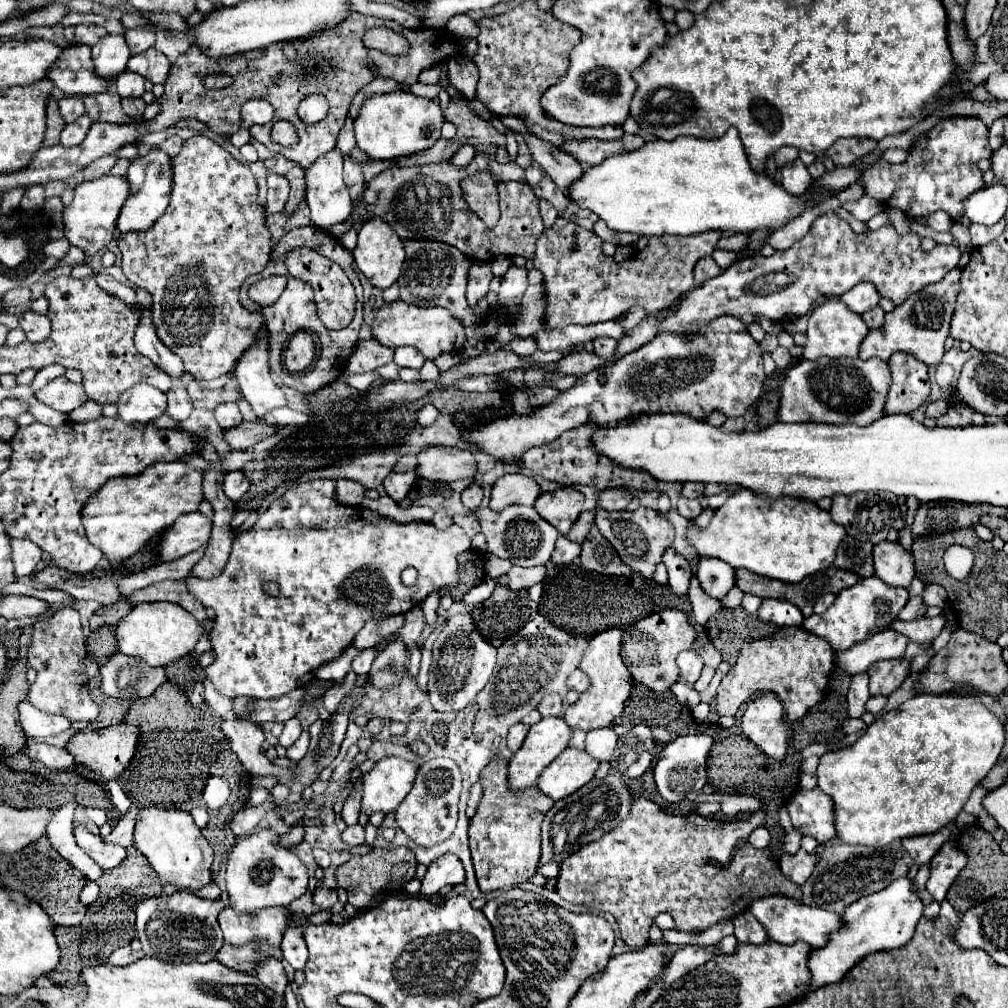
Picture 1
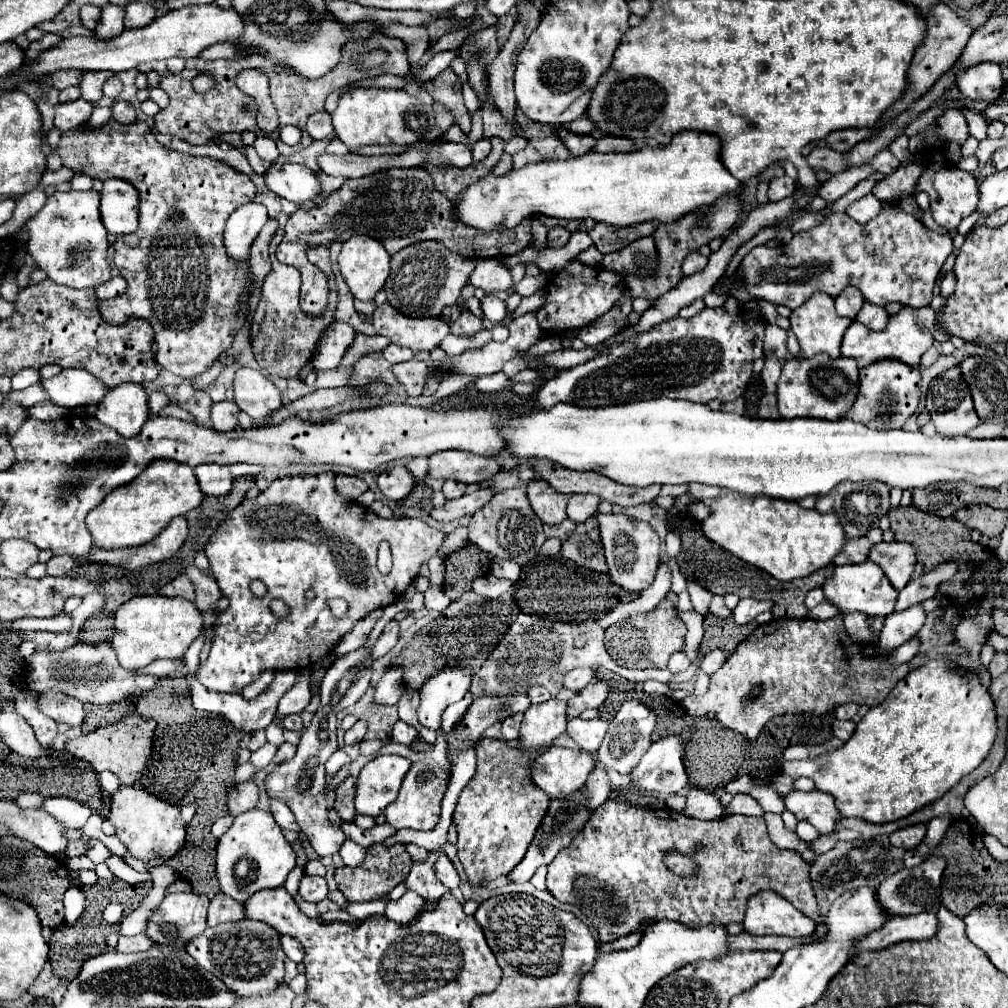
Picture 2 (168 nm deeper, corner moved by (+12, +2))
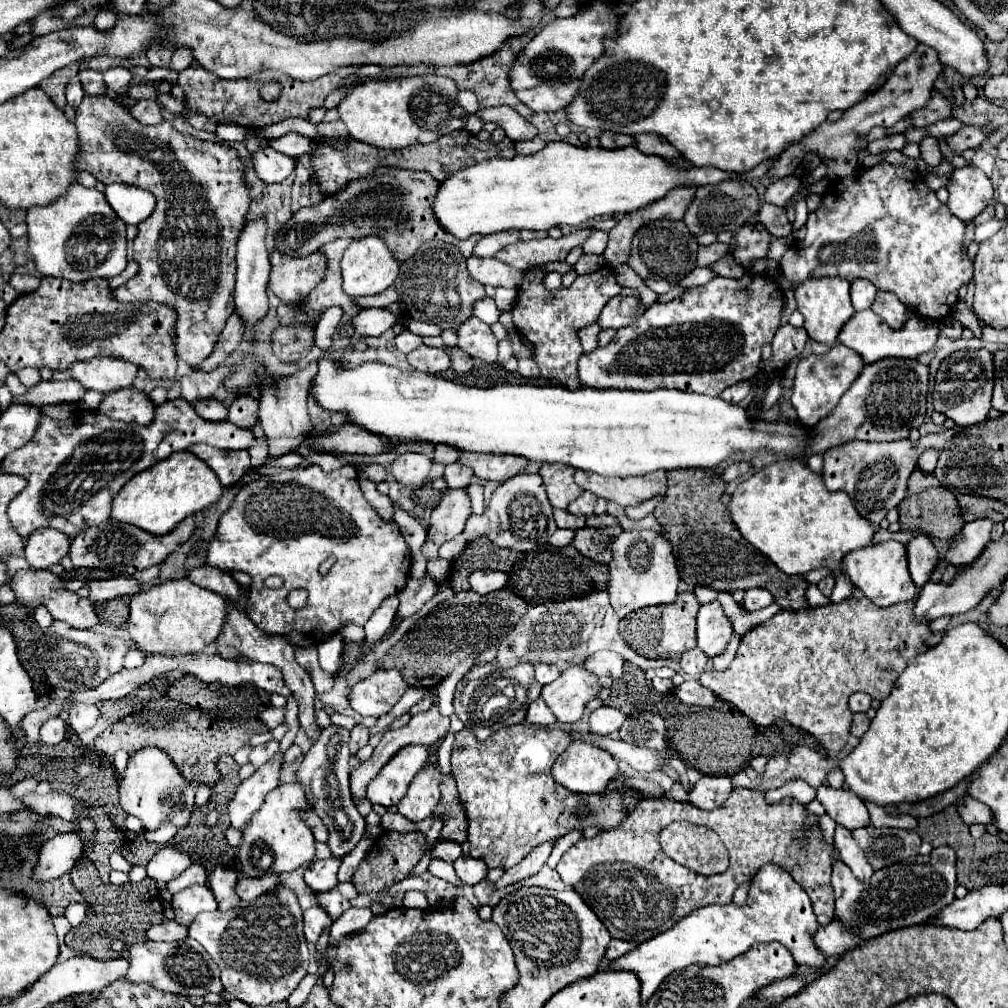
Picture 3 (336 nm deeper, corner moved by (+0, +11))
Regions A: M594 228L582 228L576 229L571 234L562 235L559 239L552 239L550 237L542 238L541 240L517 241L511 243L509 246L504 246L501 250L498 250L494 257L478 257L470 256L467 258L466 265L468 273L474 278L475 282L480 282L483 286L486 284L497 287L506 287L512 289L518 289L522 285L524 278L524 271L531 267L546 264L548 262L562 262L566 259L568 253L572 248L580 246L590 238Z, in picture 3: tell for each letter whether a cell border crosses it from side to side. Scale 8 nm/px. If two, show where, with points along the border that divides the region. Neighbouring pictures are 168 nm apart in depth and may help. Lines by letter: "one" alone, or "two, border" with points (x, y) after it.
A: two, border (492, 257), (508, 264), (523, 271)

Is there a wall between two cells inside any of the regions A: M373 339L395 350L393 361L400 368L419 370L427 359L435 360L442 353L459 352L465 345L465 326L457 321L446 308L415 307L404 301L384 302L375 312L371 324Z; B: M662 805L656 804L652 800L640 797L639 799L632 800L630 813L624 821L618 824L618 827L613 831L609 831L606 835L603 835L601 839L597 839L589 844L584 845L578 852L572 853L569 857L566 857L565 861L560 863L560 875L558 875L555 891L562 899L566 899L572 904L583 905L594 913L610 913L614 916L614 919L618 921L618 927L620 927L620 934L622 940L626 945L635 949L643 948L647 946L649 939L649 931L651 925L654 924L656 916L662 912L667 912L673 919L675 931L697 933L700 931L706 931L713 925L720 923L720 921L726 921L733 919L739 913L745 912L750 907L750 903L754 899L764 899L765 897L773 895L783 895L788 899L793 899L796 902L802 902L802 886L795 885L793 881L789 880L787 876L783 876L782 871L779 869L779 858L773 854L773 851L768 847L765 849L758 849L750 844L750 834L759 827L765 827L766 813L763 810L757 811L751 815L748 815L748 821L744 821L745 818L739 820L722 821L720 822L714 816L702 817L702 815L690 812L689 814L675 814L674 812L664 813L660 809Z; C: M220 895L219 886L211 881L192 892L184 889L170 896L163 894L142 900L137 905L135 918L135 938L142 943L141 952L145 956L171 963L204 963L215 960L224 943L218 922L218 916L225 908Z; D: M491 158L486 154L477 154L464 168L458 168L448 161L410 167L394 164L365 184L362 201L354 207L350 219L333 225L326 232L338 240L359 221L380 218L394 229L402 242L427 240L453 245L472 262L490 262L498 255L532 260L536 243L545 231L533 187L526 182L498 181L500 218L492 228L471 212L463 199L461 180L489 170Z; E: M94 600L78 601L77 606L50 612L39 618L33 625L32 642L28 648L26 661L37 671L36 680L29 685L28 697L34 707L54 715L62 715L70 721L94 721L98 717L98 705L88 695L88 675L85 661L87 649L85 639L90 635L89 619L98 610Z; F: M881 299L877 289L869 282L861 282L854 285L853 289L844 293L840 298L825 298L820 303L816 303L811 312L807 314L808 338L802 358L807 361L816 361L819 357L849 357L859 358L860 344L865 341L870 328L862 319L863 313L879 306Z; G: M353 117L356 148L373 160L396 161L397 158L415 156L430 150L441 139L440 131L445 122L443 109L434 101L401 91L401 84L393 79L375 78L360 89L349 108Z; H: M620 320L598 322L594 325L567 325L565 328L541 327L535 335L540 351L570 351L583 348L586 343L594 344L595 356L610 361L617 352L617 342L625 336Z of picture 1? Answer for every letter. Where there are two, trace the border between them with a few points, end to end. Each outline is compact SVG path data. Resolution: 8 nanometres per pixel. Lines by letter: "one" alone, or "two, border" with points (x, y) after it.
A: two, border (395, 350), (398, 346), (402, 345), (413, 346), (426, 359)
B: one
C: two, border (191, 892), (201, 898), (212, 900), (218, 898)
D: one
E: two, border (75, 607), (80, 618), (81, 632), (85, 638)
F: two, border (840, 298), (851, 310), (861, 315)
G: two, border (400, 90), (372, 94), (359, 107), (355, 118)
H: two, border (590, 341), (605, 335), (617, 341)

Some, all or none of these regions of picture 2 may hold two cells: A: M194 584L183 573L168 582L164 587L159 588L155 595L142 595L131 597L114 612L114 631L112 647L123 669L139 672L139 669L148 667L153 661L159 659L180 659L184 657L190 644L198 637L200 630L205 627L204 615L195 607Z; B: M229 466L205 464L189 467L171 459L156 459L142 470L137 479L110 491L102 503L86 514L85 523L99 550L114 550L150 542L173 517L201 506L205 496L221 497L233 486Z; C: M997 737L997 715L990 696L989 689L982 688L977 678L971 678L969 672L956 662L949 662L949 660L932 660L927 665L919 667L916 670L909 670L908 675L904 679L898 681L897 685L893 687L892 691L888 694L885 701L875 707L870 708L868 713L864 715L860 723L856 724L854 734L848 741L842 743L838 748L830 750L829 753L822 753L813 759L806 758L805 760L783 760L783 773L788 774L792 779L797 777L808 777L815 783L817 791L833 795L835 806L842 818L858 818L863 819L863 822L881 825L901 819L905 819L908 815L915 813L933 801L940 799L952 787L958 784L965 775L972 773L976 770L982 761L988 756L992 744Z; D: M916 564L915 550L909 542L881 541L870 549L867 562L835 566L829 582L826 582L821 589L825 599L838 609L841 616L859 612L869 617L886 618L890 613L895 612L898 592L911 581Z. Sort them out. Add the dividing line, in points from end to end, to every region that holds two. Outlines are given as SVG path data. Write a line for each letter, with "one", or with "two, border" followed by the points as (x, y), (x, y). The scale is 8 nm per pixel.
A: two, border (157, 594), (178, 596), (194, 604)
B: two, border (195, 468), (194, 477), (204, 496)
C: one
D: two, border (868, 560), (873, 562), (882, 571), (898, 591)

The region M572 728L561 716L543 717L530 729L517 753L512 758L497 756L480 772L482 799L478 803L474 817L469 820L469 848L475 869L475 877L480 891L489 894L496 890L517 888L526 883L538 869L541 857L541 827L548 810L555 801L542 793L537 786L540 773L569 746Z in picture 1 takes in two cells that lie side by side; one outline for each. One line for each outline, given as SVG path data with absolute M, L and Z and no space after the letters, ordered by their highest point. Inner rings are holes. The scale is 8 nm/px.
M561 716L543 717L538 723L530 726L524 743L509 760L508 774L511 789L517 791L537 786L538 776L544 768L568 748L570 738L572 738L572 731L572 728Z
M497 756L482 769L479 780L482 784L482 799L478 803L474 817L469 820L471 859L479 889L485 894L498 889L517 888L520 884L526 883L536 873L541 857L541 827L543 819L555 803L545 793L542 793L538 786L517 791L511 789L509 786L508 767L508 758Z

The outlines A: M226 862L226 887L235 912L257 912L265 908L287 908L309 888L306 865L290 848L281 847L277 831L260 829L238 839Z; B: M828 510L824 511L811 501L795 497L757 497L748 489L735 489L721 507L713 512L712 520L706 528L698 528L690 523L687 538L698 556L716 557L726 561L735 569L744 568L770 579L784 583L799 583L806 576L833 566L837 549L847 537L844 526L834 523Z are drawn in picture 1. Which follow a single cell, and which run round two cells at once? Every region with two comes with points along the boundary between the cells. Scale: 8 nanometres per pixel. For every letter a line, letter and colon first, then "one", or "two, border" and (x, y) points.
A: one
B: one

